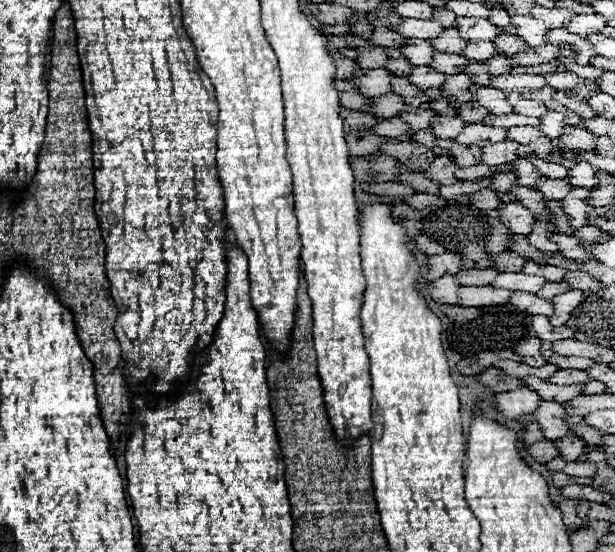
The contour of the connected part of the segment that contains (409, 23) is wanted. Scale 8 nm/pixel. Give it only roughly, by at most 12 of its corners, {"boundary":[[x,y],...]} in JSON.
{"boundary":[[403,19],[403,37],[435,39],[445,27],[435,19]]}

